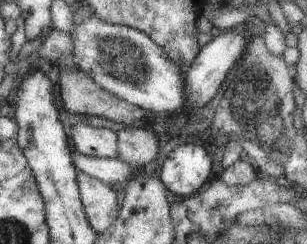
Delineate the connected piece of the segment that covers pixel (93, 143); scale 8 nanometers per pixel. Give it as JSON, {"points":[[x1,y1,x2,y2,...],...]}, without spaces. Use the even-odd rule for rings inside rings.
{"points":[[80,123,72,130,72,141,79,154,93,158,117,157,117,132,108,128,95,128]]}

